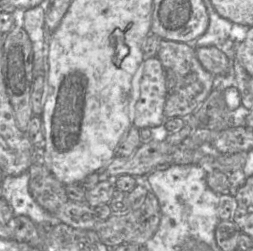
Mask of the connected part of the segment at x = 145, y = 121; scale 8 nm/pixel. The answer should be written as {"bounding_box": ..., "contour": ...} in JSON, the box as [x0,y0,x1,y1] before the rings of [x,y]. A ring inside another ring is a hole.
{"bounding_box":[133,56,166,129],"contour":[[[157,56],[146,59],[140,82],[140,95],[135,106],[133,125],[138,129],[155,128],[165,122],[166,78]]]}

